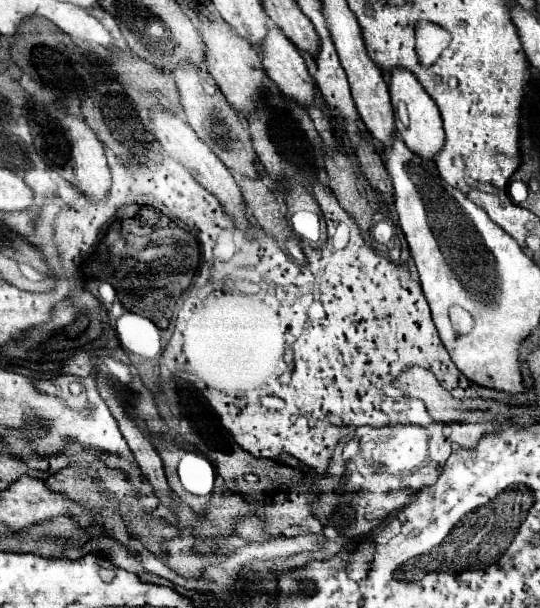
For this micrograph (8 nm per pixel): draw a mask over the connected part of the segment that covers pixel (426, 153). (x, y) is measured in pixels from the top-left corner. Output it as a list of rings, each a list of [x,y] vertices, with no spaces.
[[[394,69],[390,75],[390,95],[392,95],[392,105],[396,109],[398,101],[406,103],[408,109],[408,123],[402,123],[396,115],[396,131],[398,137],[408,145],[408,149],[416,155],[420,155],[426,161],[434,161],[434,157],[438,155],[442,143],[446,141],[444,129],[442,129],[442,117],[438,113],[436,103],[426,95],[426,91],[422,91],[422,85],[418,83],[418,79],[414,75],[410,75],[404,69]]]

